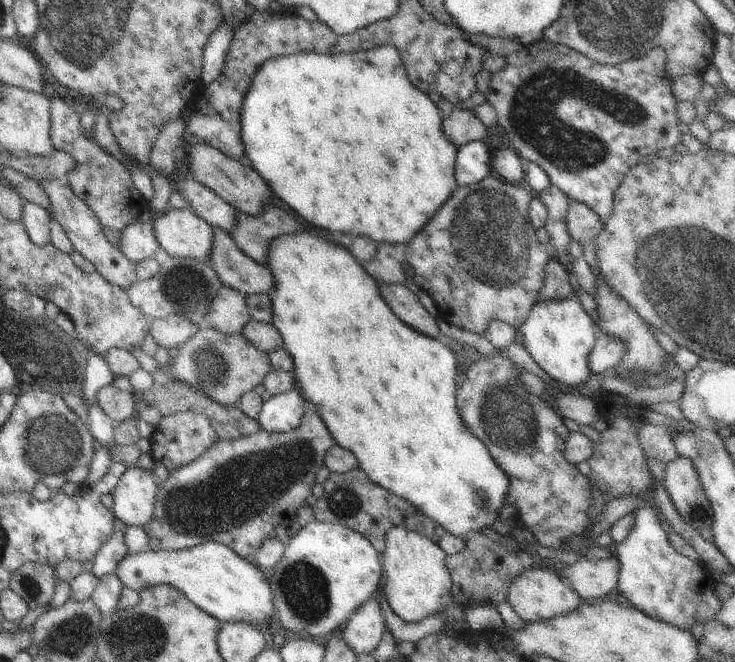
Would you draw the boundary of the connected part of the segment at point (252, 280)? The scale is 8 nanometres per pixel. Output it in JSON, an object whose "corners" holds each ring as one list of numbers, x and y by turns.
{"corners":[[212,226,214,238,208,260,212,270,224,287,233,288,243,295,272,292,275,286,268,266,258,264,243,250,223,228]]}

